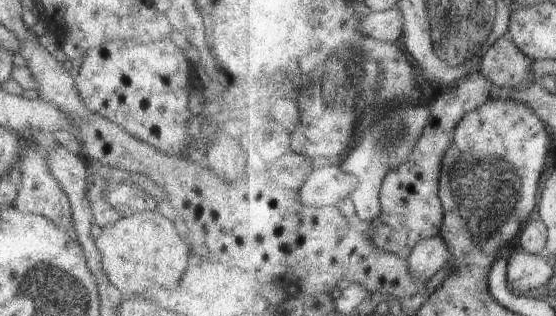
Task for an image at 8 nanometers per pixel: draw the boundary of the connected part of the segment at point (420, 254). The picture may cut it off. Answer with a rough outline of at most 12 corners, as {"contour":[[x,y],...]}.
{"contour":[[445,236],[418,244],[408,264],[429,282],[453,260]]}

